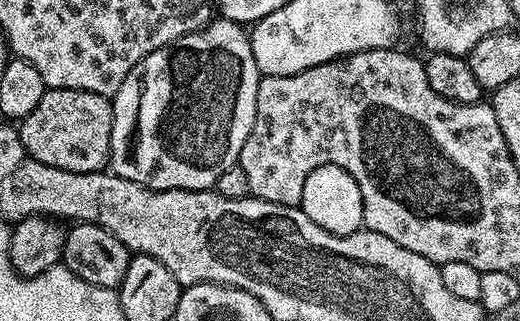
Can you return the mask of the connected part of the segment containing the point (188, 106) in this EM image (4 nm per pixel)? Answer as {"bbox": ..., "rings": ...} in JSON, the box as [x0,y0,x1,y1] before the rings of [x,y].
{"bbox":[109,16,261,190],"rings":[[[222,16],[216,17],[216,19],[216,22],[209,23],[204,30],[199,30],[196,34],[188,36],[187,42],[189,45],[195,46],[195,54],[190,54],[185,48],[175,48],[175,62],[171,62],[167,78],[159,78],[159,82],[147,82],[147,94],[151,94],[151,98],[143,98],[143,130],[139,130],[139,154],[135,154],[135,158],[131,158],[131,154],[123,154],[123,146],[119,146],[119,142],[111,142],[109,166],[119,177],[128,178],[129,181],[147,186],[151,190],[211,190],[215,185],[215,181],[221,176],[221,172],[225,172],[229,167],[238,163],[241,148],[255,123],[257,88],[259,87],[261,71],[255,62],[255,57],[251,54],[250,37],[239,31],[242,30],[240,23],[233,22],[230,18]]]}

